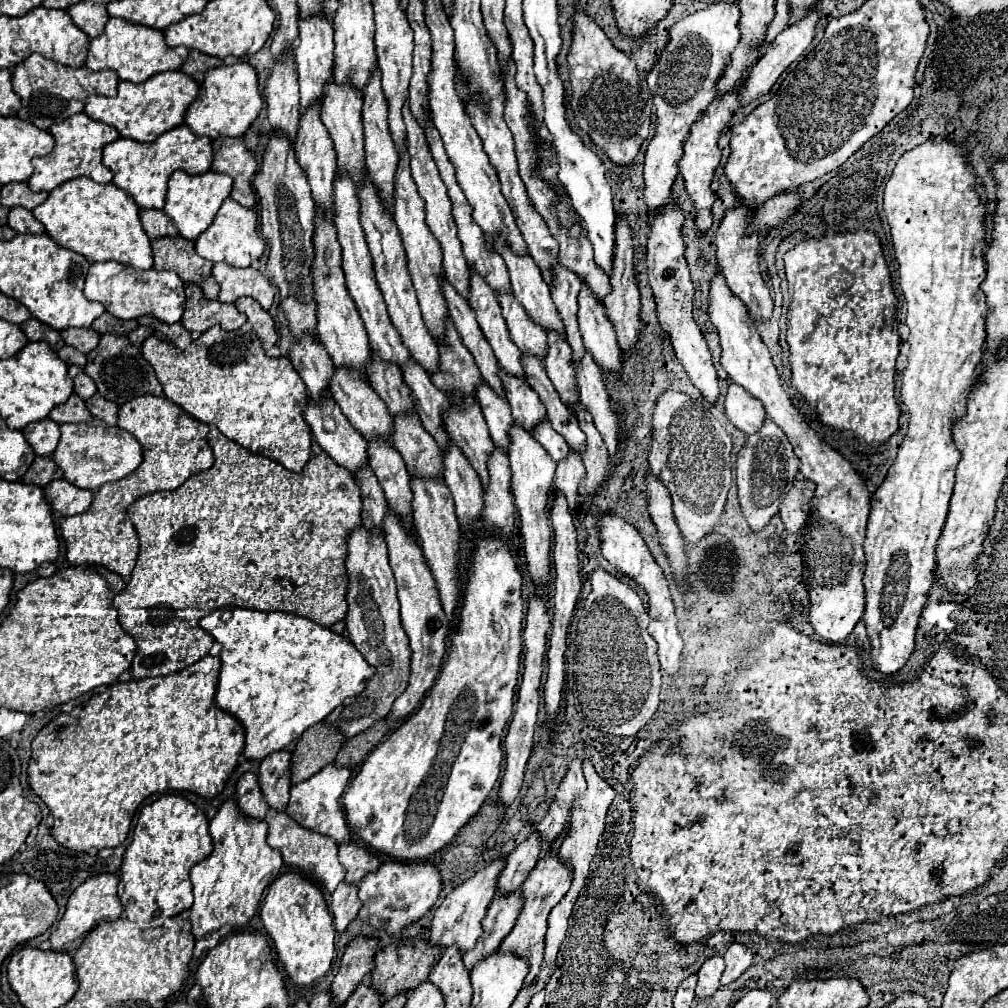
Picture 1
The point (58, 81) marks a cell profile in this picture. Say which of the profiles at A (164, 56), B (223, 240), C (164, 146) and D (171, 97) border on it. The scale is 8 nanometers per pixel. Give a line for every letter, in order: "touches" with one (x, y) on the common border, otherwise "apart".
A: touches (104, 69)
B: apart
C: apart
D: touches (101, 95)

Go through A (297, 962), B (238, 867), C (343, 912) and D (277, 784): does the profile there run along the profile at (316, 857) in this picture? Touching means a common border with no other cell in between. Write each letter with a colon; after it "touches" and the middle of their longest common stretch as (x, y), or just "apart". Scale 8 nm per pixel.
A: touches (308, 878)
B: touches (272, 847)
C: touches (335, 888)
D: touches (275, 810)

